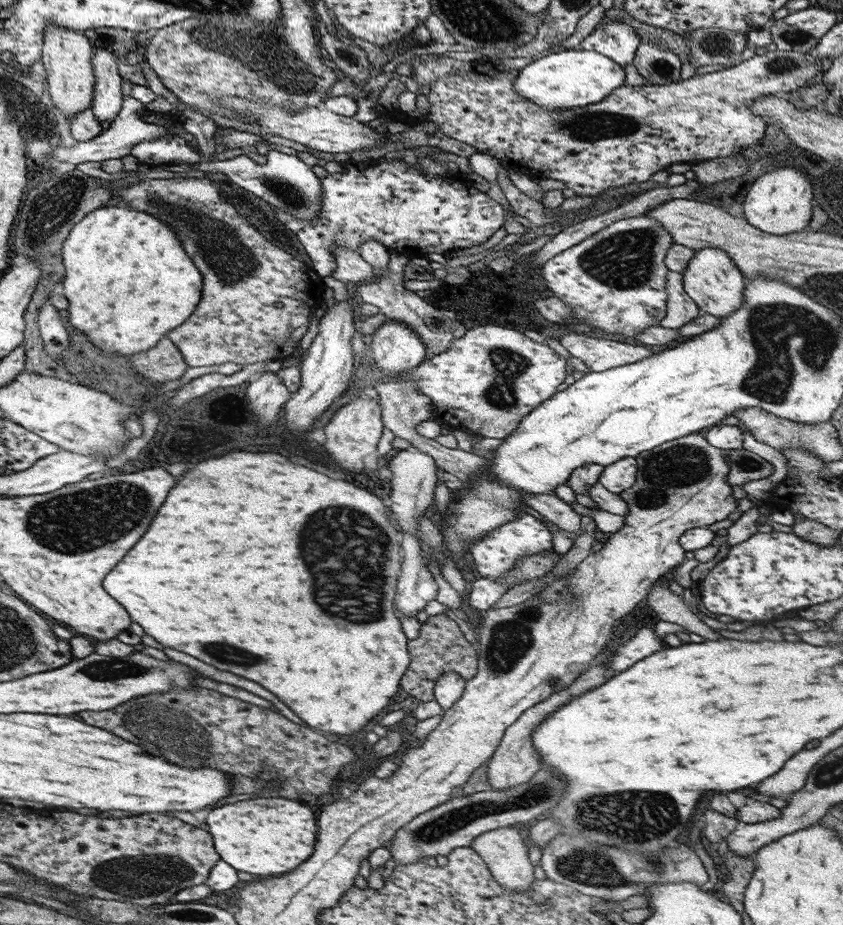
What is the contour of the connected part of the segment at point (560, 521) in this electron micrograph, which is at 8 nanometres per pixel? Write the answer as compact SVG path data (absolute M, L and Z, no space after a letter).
M521 492L521 497L523 497L523 503L536 510L557 528L565 530L565 532L579 534L579 529L581 529L580 515L555 494L523 494Z

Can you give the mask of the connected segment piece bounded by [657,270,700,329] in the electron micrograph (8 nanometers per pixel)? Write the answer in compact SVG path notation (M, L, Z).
M667 270L665 292L667 293L666 312L657 325L675 329L699 316L700 310L683 290L682 278L678 272Z

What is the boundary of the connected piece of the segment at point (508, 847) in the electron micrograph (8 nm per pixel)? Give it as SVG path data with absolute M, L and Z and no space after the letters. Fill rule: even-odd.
M501 827L482 832L472 839L470 847L481 857L500 888L512 890L513 893L525 893L532 888L534 868L529 862L524 834L519 827Z

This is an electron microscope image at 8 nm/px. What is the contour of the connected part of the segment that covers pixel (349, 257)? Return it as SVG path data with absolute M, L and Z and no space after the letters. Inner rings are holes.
M331 246L333 260L335 261L335 272L331 272L331 277L348 285L355 282L369 282L377 280L374 268L367 264L358 252L353 252L343 246Z

